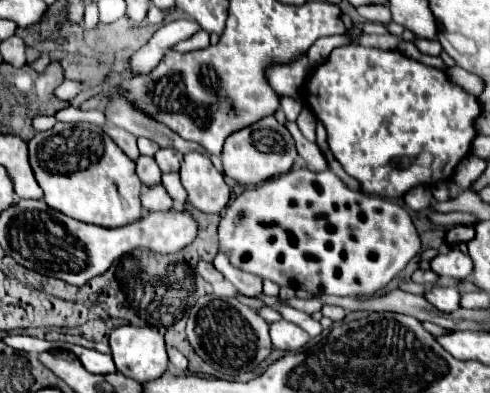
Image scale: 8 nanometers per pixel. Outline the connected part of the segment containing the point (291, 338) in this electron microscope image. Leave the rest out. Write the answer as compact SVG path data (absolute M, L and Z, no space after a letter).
M287 320L273 322L269 334L271 334L273 348L283 350L283 352L295 352L301 346L305 346L309 340L309 334L303 328L299 328L293 322L287 322Z

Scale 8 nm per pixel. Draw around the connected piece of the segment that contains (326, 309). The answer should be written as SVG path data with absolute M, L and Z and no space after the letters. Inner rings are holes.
M325 304L325 306L321 308L321 312L323 312L323 316L331 318L333 322L341 322L341 320L345 318L345 314L347 314L341 306L331 306L331 304Z

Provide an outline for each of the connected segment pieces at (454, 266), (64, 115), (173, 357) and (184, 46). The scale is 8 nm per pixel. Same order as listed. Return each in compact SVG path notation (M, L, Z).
M451 248L451 250L445 250L445 252L439 252L433 260L431 260L431 270L443 278L443 276L449 276L449 278L457 278L457 280L465 280L471 270L473 270L473 262L467 254L463 254L461 250L457 248Z
M69 106L69 108L59 110L59 112L55 114L55 118L68 124L88 122L98 126L103 126L106 123L106 118L103 113L97 113L97 111L79 110L79 108L75 108L75 106Z
M173 347L167 348L167 354L169 357L170 363L175 366L175 368L181 368L181 370L187 370L187 358L179 352L179 350L175 350Z
M199 30L195 32L191 38L179 42L173 50L179 50L179 52L191 52L191 50L201 50L201 48L207 48L209 46L209 34L205 30Z

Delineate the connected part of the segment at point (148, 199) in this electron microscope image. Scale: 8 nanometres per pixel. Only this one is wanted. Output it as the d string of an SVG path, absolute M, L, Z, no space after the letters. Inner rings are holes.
M155 184L153 188L149 186L143 190L141 204L145 210L169 210L173 206L173 200L161 184Z

